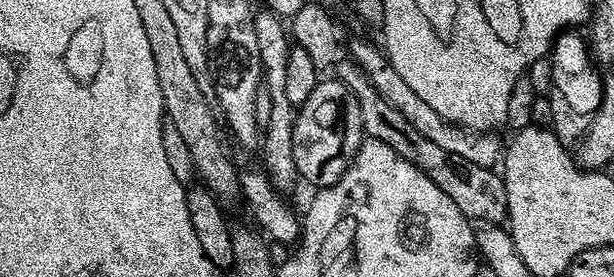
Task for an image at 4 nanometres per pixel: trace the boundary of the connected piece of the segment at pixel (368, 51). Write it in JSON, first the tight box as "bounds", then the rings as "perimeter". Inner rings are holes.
{"bounds":[348,38,502,168],"perimeter":[[[356,38],[351,42],[348,54],[367,74],[375,94],[379,98],[383,98],[392,108],[396,108],[396,112],[400,112],[400,116],[404,116],[408,120],[408,124],[412,124],[412,128],[416,128],[416,132],[420,132],[420,136],[432,140],[432,144],[440,144],[440,148],[444,148],[444,152],[452,152],[464,156],[464,160],[472,160],[472,164],[491,168],[499,165],[497,162],[498,157],[502,154],[502,142],[497,138],[497,133],[471,132],[461,126],[455,126],[446,118],[441,118],[433,108],[424,104],[424,100],[420,100],[420,96],[416,96],[416,92],[412,92],[412,88],[408,88],[404,76],[400,72],[396,72],[393,61],[388,60],[379,47],[377,50],[370,43]]]}

